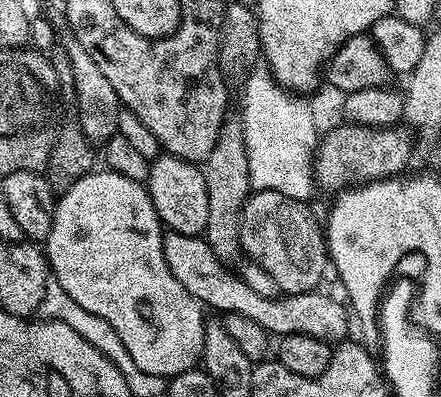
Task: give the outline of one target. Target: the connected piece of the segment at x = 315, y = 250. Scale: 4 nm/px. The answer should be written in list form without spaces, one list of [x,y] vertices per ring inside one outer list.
[[[260,190],[258,192],[251,192],[247,197],[244,207],[242,208],[242,218],[240,219],[240,227],[238,228],[238,244],[243,254],[249,260],[255,261],[260,267],[264,267],[264,271],[268,271],[268,275],[272,275],[272,279],[276,279],[279,290],[283,294],[288,293],[313,293],[319,288],[318,285],[322,281],[322,276],[325,275],[326,269],[328,273],[328,254],[326,252],[326,238],[324,236],[323,226],[320,221],[314,218],[314,213],[309,209],[310,205],[305,201],[297,201],[296,198],[288,198],[285,194],[280,194],[278,191]]]

